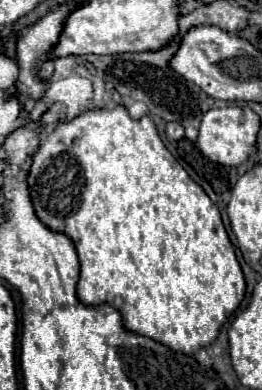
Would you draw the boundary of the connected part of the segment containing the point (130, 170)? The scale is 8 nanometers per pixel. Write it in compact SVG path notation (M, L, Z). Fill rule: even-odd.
M117 104L111 110L109 108L85 110L71 120L61 120L57 124L57 128L53 130L53 134L49 134L43 140L41 148L37 150L37 154L33 158L33 166L31 166L31 172L29 172L29 190L31 190L31 200L33 200L33 206L35 206L35 212L37 212L39 220L45 226L49 226L51 230L67 234L75 244L75 250L77 250L79 262L81 262L81 278L79 278L79 284L77 284L79 300L83 304L103 304L103 302L111 304L123 316L123 322L131 332L149 336L153 340L169 346L175 352L191 354L197 348L203 348L203 346L211 344L217 338L221 324L241 304L241 300L245 296L245 278L243 278L239 262L235 260L235 250L233 250L233 246L229 242L229 236L223 228L219 210L209 200L209 196L201 190L201 186L197 186L189 178L185 168L179 166L177 160L171 156L171 152L165 148L163 140L159 138L157 128L155 128L155 124L149 116L143 116L141 120L133 120L129 116L127 108Z

